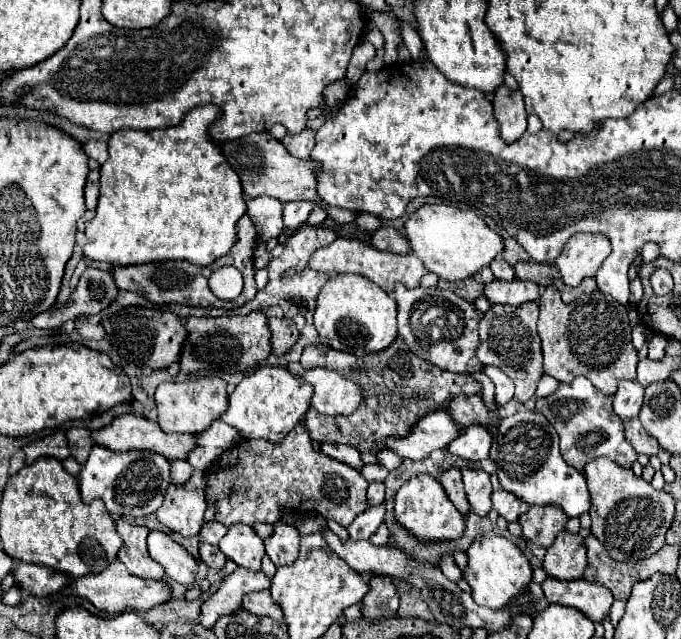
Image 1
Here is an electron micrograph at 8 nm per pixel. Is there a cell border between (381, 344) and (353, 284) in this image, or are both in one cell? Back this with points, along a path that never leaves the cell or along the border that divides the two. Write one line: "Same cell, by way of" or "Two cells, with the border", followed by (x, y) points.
Same cell, by way of (368, 319), (355, 294)

